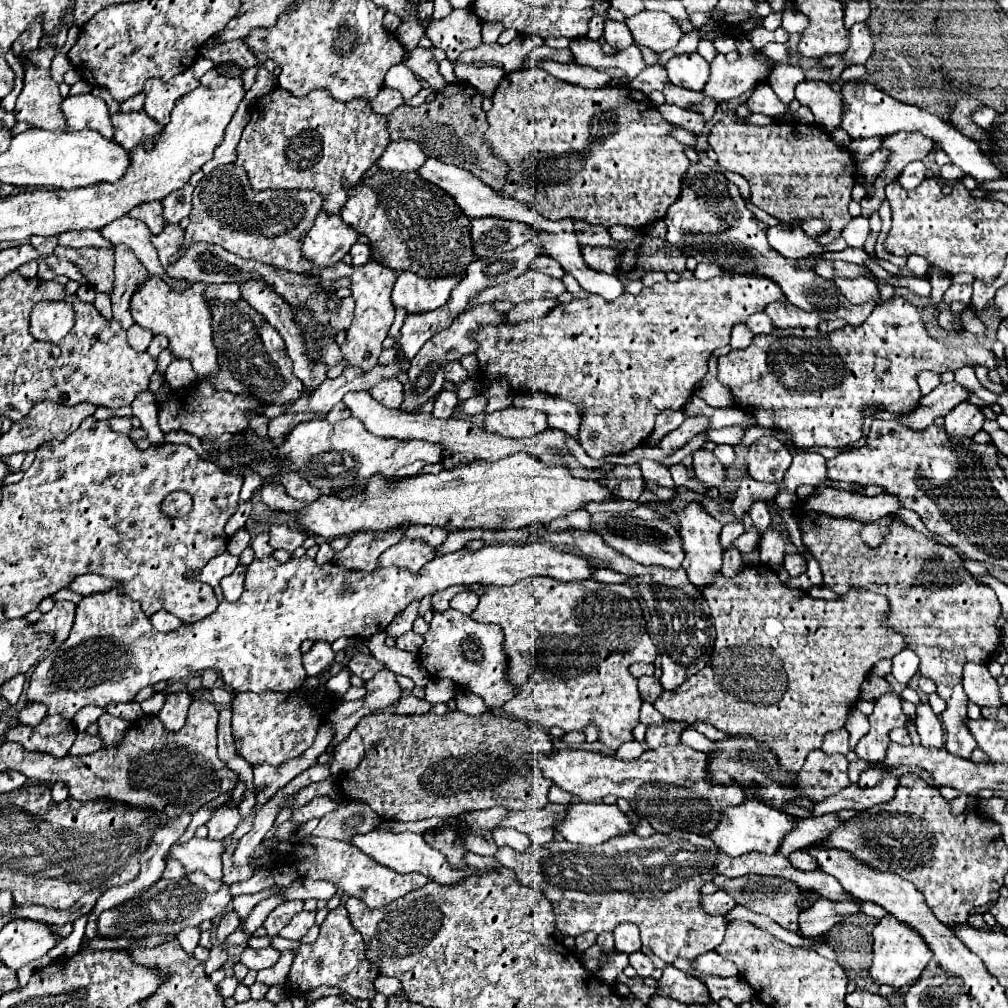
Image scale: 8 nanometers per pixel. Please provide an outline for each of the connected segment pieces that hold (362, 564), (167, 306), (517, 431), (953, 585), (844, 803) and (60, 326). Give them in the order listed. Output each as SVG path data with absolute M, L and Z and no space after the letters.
M403 529L395 531L379 531L379 533L357 533L353 535L351 543L335 553L333 561L359 571L373 571L377 569L377 557L385 551L385 547L395 545L403 537Z
M151 277L143 283L143 289L131 299L131 315L135 323L153 335L165 335L169 339L169 351L177 359L187 359L193 365L193 371L199 379L215 377L219 371L217 349L213 345L211 329L211 311L207 309L199 289L191 293L175 293L163 279Z
M507 407L485 415L483 425L485 425L485 431L489 433L497 433L501 437L515 437L515 439L535 437L549 427L543 411L517 409L517 407Z
M805 509L795 513L795 519L801 541L817 559L827 587L839 595L853 589L879 593L889 599L889 611L885 613L883 623L893 631L903 633L907 647L919 655L919 673L929 677L937 685L937 695L947 701L947 709L941 715L947 731L945 749L967 759L977 747L977 741L965 723L969 697L963 691L961 673L965 663L987 665L997 653L999 629L995 623L1001 617L1001 603L995 591L989 585L979 583L963 567L963 559L955 547L935 543L921 531L901 523L897 515L891 515L893 521L889 533L883 535L879 547L863 543L861 531L867 525L865 521Z
M887 777L883 781L879 781L875 787L859 787L859 785L849 785L845 789L841 789L839 793L819 801L819 803L813 803L811 809L807 807L801 807L799 803L791 801L791 803L785 803L783 805L783 811L787 811L789 815L795 815L795 817L823 817L827 813L835 813L839 809L867 809L871 805L877 805L877 803L883 803L883 801L889 801L891 799L891 793L895 791L895 785L897 785L897 777Z
M41 301L31 311L31 333L41 341L59 341L73 327L73 307L63 301Z

